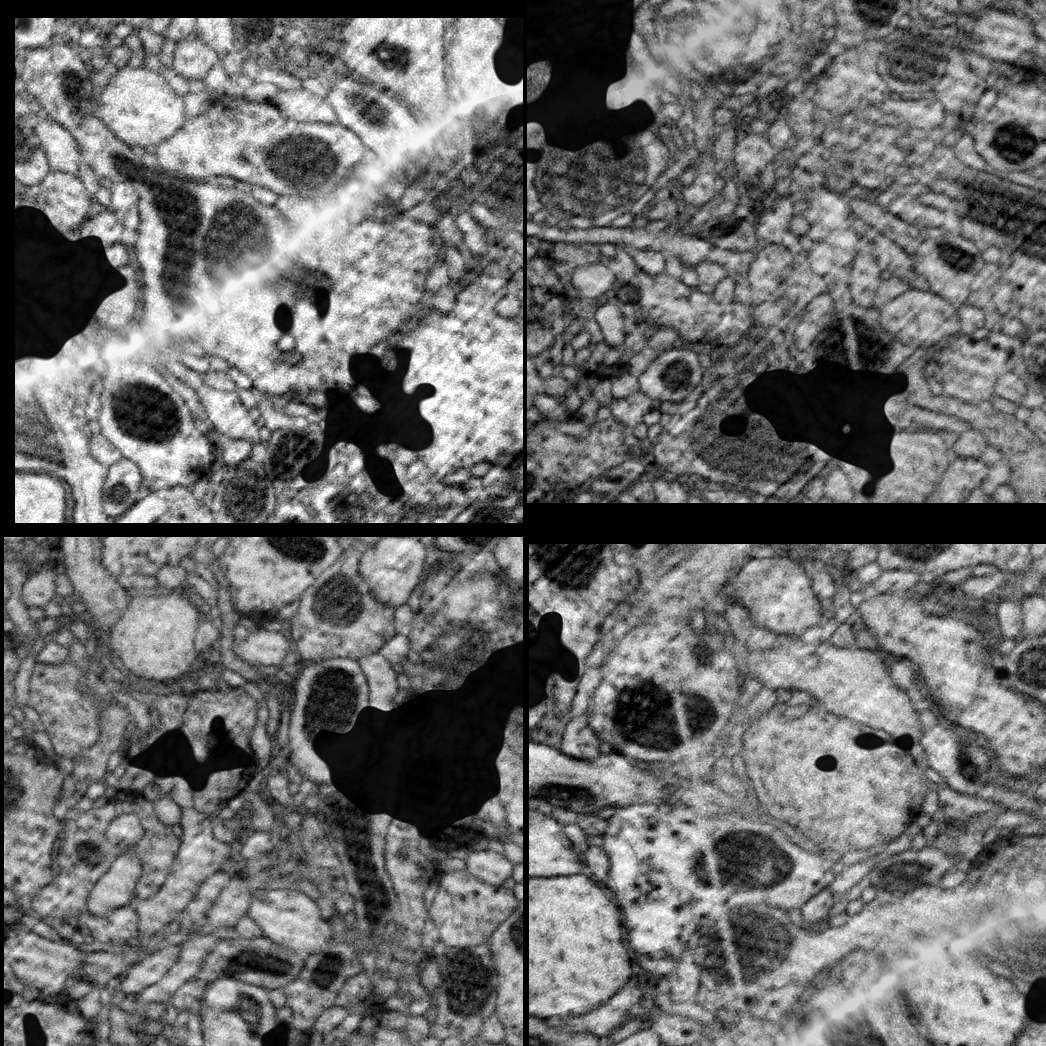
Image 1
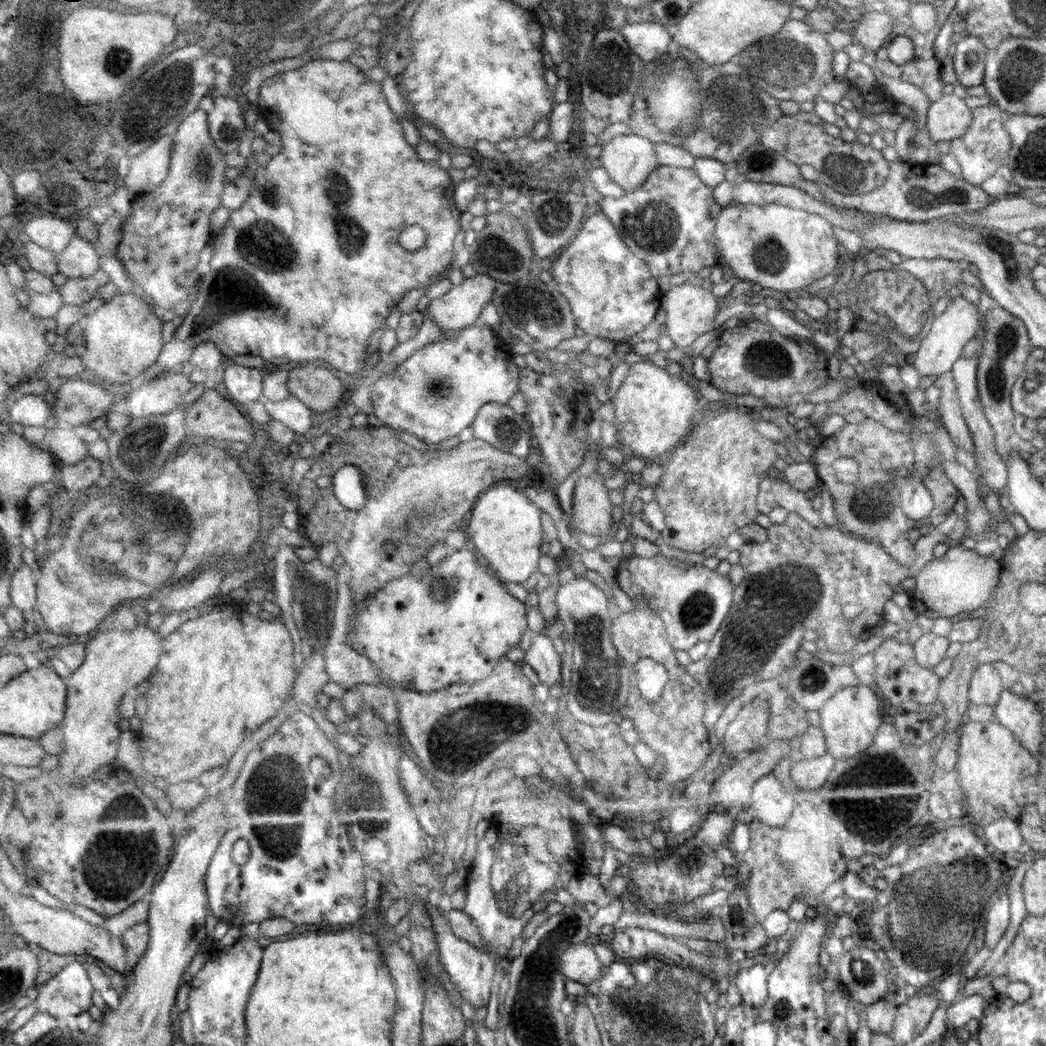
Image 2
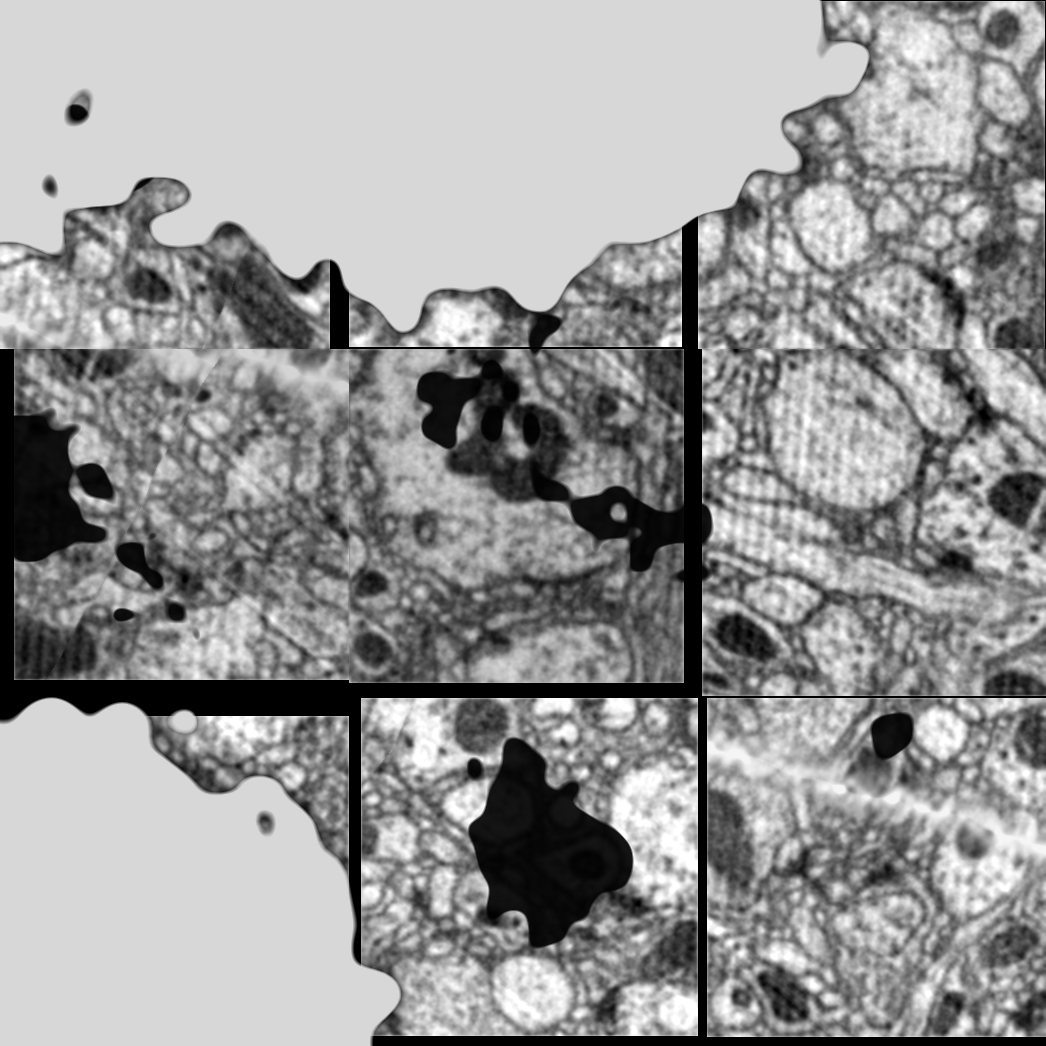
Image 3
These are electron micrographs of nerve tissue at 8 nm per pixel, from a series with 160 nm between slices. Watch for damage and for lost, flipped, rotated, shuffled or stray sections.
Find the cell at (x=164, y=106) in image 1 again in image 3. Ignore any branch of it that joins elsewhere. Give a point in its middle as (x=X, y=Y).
(x=834, y=229)

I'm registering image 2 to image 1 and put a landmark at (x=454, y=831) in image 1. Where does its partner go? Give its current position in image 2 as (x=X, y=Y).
(x=903, y=140)

